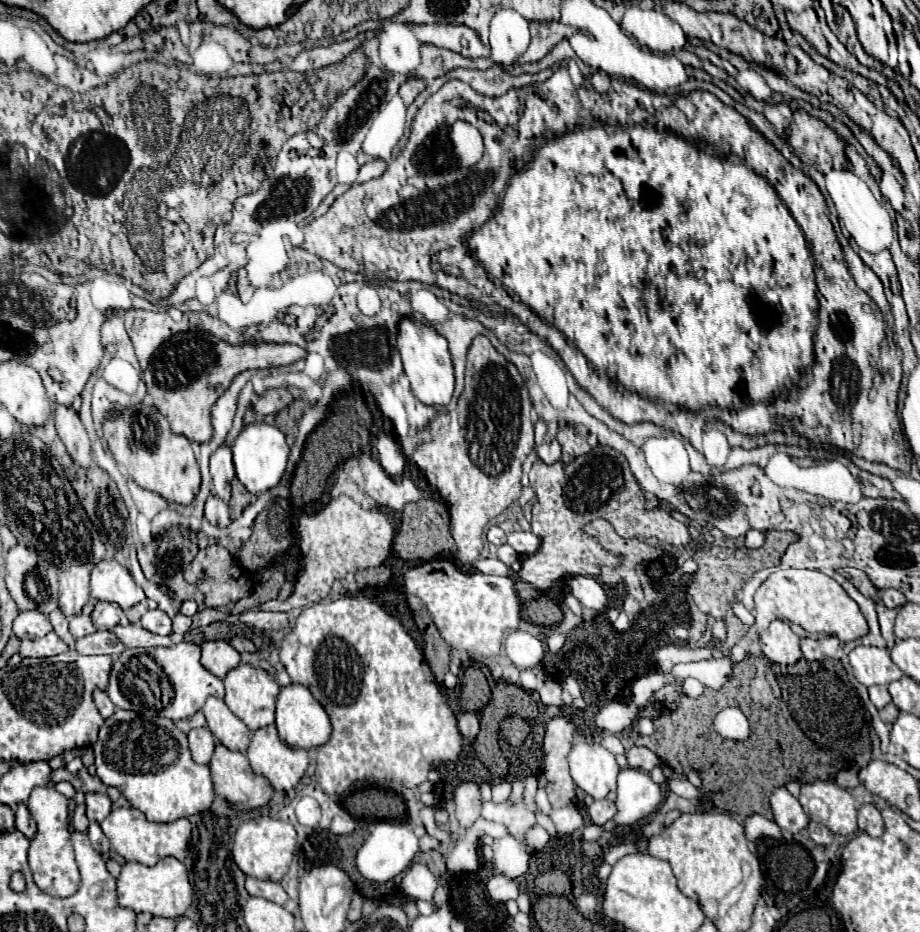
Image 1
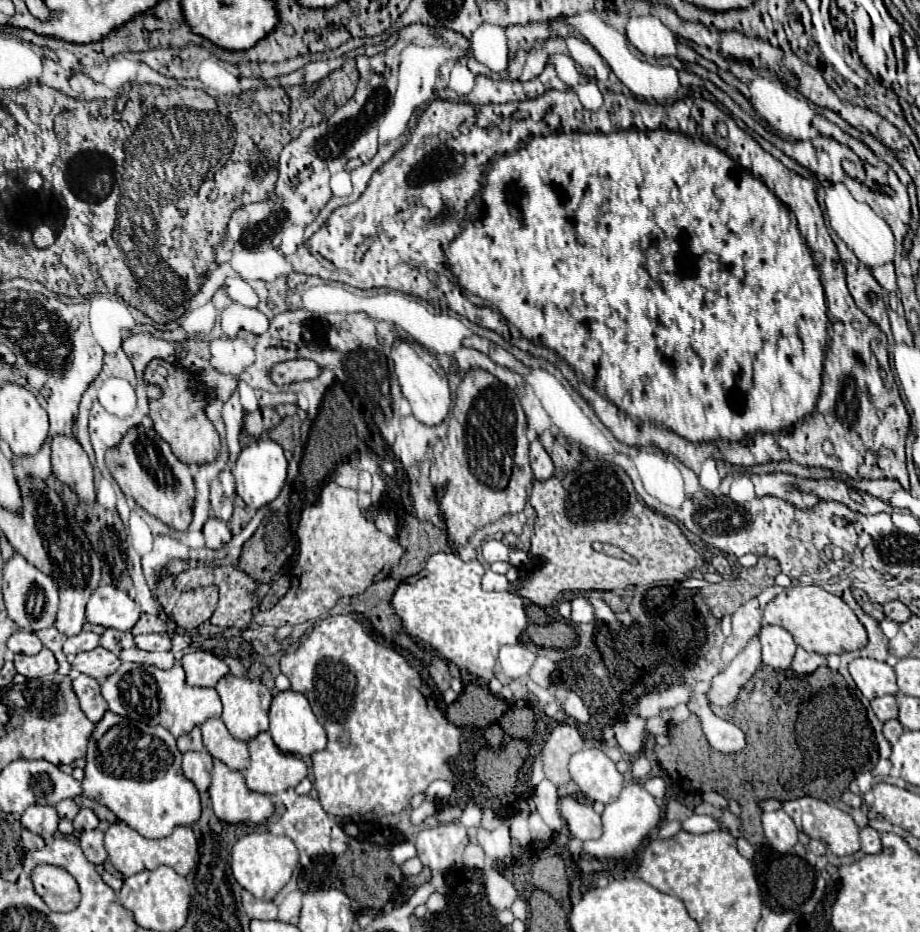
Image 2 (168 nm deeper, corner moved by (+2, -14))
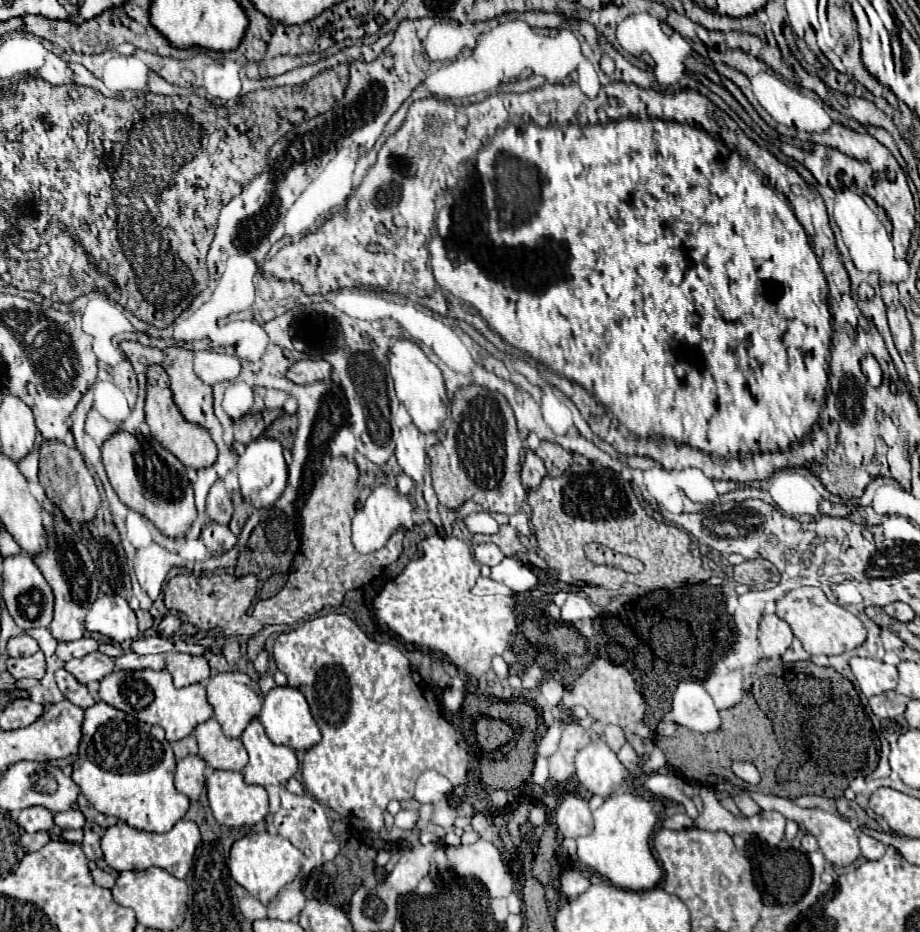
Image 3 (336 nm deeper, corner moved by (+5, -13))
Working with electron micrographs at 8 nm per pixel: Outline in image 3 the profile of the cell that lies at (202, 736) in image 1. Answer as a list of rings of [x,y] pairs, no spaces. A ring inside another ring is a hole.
[[[187,755],[177,763],[175,787],[191,801],[197,801],[205,787],[205,767],[207,763],[199,755]]]

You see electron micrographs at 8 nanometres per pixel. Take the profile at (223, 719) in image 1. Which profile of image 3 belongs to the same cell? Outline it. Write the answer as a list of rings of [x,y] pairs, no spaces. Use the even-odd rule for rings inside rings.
[[[207,719],[197,725],[193,735],[199,743],[199,757],[207,761],[211,769],[243,771],[247,765],[247,751],[239,739],[229,739],[223,735],[217,719]]]

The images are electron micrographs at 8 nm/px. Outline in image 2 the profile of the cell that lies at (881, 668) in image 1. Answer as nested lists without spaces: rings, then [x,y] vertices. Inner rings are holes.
[[[856,658],[850,662],[848,668],[858,690],[868,700],[898,692],[894,668],[890,668],[886,662],[878,662],[872,658]]]

